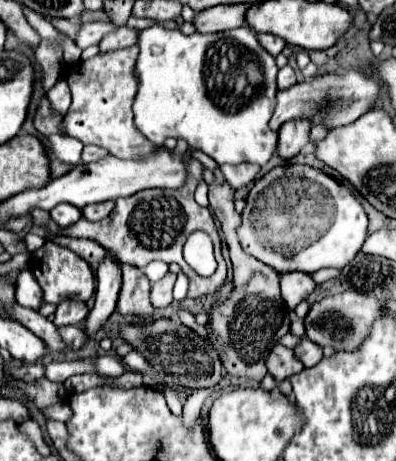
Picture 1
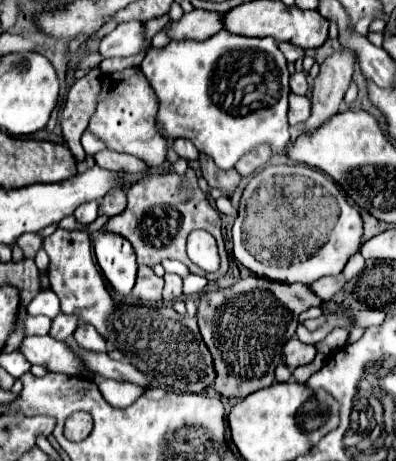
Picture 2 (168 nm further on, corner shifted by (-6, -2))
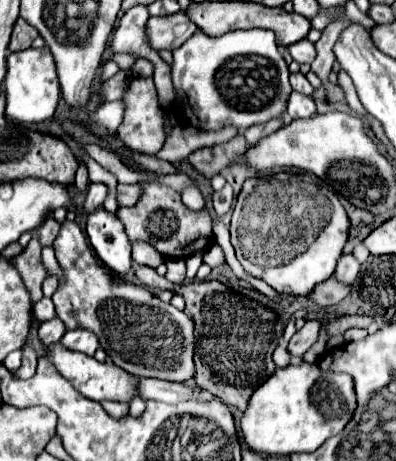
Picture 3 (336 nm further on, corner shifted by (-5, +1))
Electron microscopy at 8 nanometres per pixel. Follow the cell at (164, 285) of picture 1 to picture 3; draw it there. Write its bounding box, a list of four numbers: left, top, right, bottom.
[165,260,185,284]

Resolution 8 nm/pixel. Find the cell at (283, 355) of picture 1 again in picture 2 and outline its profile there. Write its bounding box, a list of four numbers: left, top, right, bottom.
[284,337,316,369]

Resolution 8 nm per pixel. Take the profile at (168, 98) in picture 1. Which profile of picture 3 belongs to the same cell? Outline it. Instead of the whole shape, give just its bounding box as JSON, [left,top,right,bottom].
[171,30,291,132]

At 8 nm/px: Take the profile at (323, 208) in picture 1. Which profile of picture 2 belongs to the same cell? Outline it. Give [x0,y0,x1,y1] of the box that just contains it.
[232,165,362,285]

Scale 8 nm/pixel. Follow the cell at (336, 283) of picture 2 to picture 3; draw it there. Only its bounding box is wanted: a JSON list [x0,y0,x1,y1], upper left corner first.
[335,254,361,284]

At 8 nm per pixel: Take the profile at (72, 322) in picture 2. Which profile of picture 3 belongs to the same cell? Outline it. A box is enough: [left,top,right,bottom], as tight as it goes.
[39,318,65,346]

